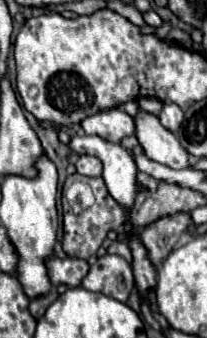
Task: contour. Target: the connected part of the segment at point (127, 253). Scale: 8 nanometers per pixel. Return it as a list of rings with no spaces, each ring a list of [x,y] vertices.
[[[118,240],[114,241],[107,249],[107,252],[110,254],[121,255],[123,258],[129,261],[129,264],[132,264],[132,254],[125,242],[121,242]]]

